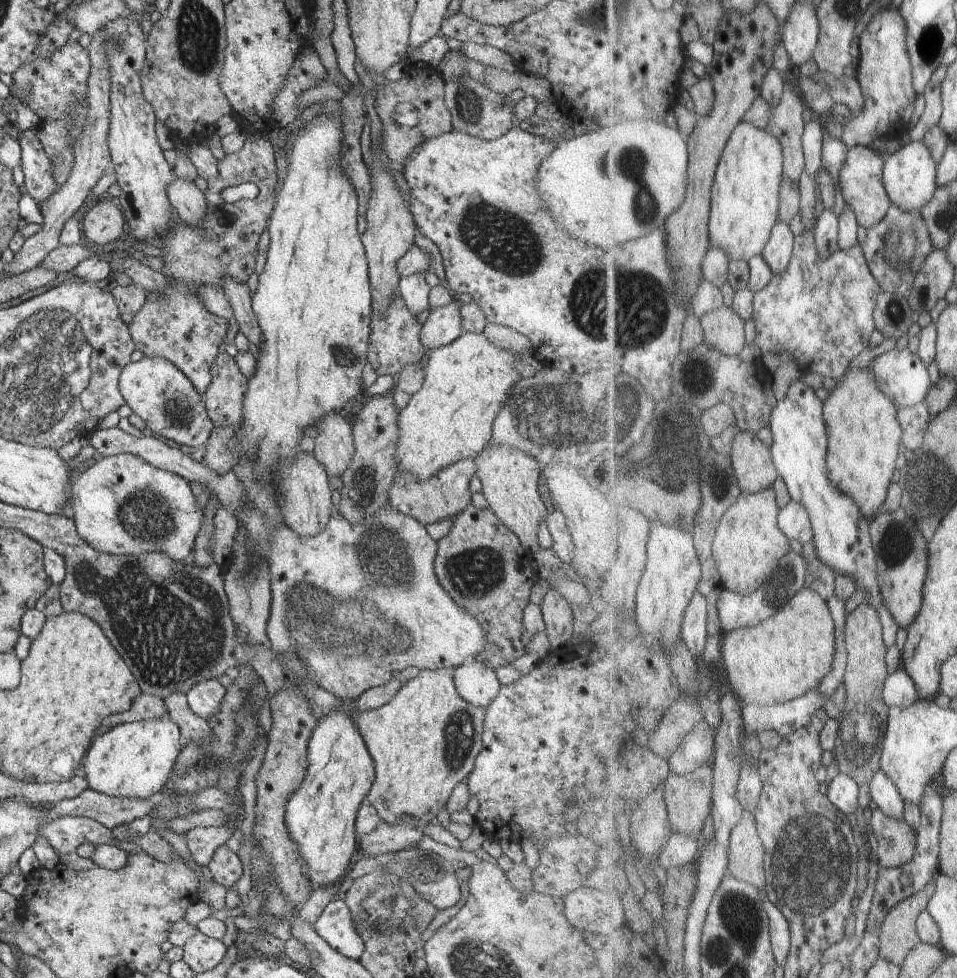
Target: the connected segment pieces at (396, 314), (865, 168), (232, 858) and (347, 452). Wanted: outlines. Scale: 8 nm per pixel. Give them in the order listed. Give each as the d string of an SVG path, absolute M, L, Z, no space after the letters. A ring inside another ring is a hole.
M398 292L391 302L383 315L371 313L371 337L367 358L377 376L396 376L405 366L419 363L426 350L419 339L422 325L417 316L412 314Z
M867 146L853 148L843 166L840 175L842 194L847 206L856 211L864 227L878 227L894 206L884 180L886 167L886 156L878 156L874 150L870 150Z
M226 843L216 848L207 866L212 872L212 879L228 889L242 876L242 862Z
M331 413L316 424L319 436L315 441L315 459L321 463L327 475L331 479L342 478L346 469L350 466L355 453L355 442L353 441L353 425L347 414Z

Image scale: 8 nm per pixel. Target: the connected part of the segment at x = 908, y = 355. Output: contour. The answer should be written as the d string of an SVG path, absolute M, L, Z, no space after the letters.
M893 350L875 359L871 366L881 378L881 387L900 408L916 406L929 398L932 374L918 352Z

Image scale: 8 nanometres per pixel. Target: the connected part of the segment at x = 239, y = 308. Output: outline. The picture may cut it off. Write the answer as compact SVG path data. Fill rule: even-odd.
M226 277L223 280L223 291L231 304L233 316L236 318L239 330L246 338L259 347L261 330L252 308L252 292L247 283Z

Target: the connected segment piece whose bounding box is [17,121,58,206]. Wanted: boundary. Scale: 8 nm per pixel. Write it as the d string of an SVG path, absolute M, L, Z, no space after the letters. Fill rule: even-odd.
M41 121L36 127L22 131L20 140L17 140L21 146L20 166L24 173L27 193L35 199L38 206L40 201L46 200L58 190L56 189L53 168L38 135L42 124L44 121Z

